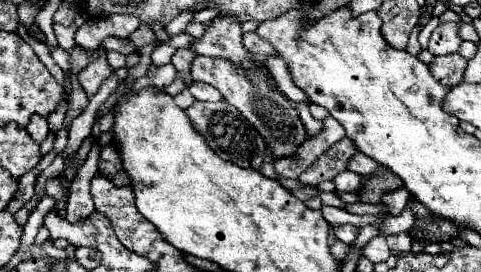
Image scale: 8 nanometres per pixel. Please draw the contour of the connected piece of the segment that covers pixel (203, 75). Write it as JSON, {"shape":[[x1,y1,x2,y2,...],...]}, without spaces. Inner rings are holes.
{"shape":[[245,33,243,35,243,45,251,51,255,63,263,71,259,71,259,73,253,73,253,71,251,73,243,73,245,69,229,63,227,59,199,55,199,57,193,59,191,77,193,77,193,81,203,81,203,83,209,83,215,89,219,89,219,93,225,97,225,101,229,105,235,105,245,115,245,119,249,119,251,125,255,125,255,129,261,133,261,137,265,139,265,143,271,149,271,153,275,155,275,159,293,157,297,153,297,149,307,141,307,133,305,133,305,125,301,123,301,119,297,115,297,109,281,93,277,93,275,89,269,87,265,57,267,55,275,55,275,51,257,33]]}

